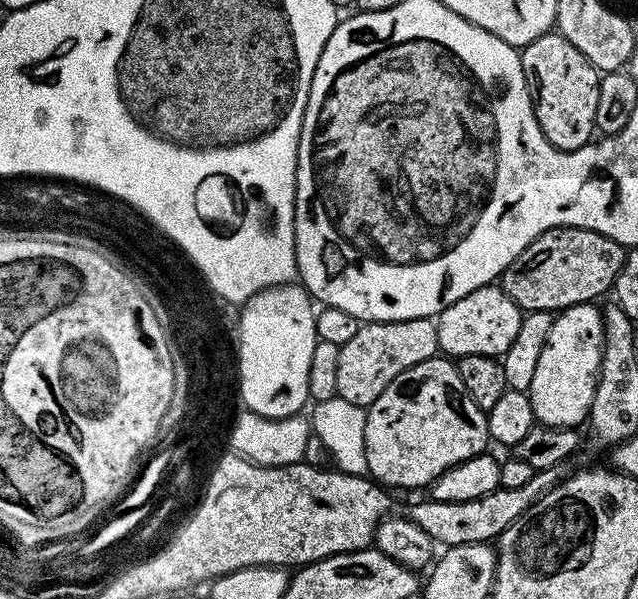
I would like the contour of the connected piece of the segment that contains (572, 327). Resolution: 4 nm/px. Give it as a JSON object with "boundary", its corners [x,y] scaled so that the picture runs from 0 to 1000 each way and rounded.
{"boundary":[[[937,508],[900,509],[870,529],[867,546],[861,546],[861,566],[854,566],[854,581],[842,599],[835,639],[824,653],[843,708],[898,716],[925,698],[944,591],[945,526]]]}

